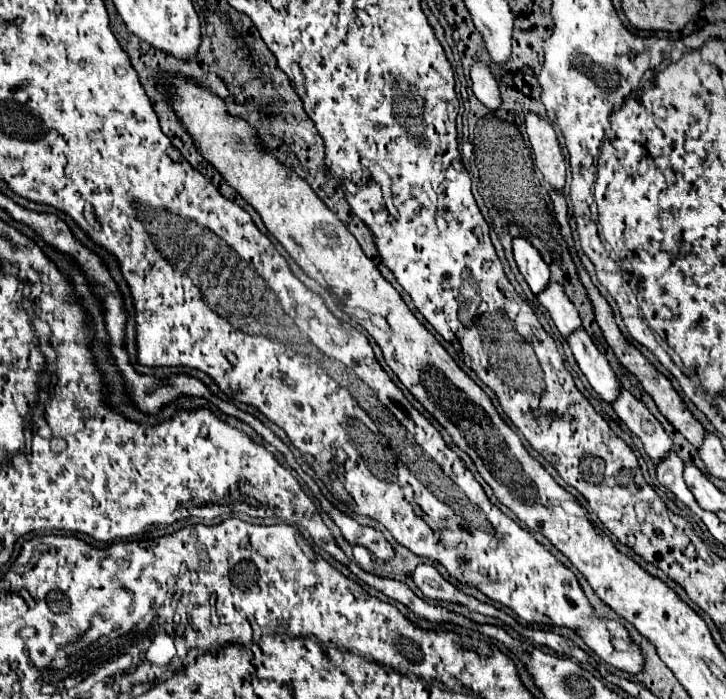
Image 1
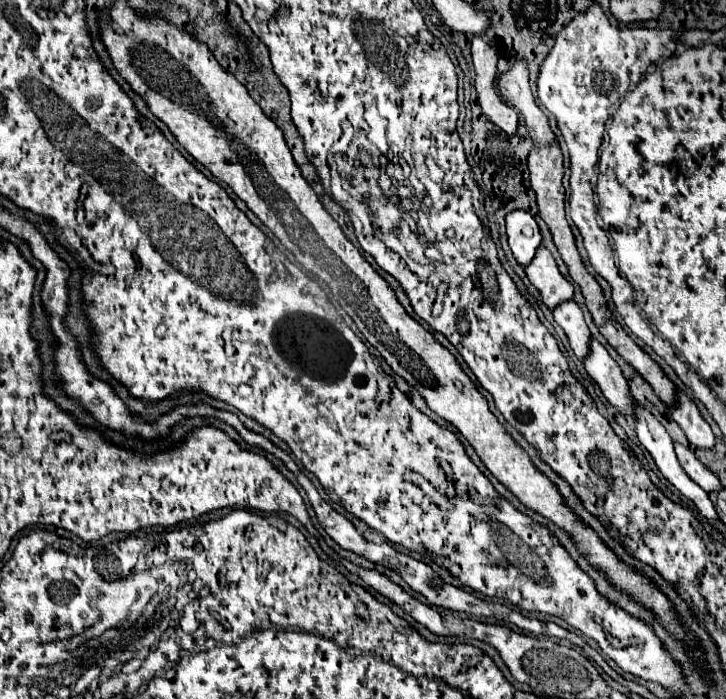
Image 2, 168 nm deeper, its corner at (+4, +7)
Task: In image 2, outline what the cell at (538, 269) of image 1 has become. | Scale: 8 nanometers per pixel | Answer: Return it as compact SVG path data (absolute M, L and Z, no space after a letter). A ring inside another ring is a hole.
M514 210L506 216L506 232L516 262L520 266L528 266L542 244L536 220L528 212Z

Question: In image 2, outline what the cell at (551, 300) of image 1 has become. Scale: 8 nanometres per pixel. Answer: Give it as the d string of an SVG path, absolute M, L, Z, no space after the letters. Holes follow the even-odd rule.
M540 246L536 258L532 260L532 264L528 264L524 268L528 280L538 288L542 302L554 310L558 308L562 302L572 300L574 296L574 286L560 274L552 254Z

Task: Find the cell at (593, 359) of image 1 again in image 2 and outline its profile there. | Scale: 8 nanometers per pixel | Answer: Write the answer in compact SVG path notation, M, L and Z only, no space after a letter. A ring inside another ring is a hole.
M572 300L572 302L564 302L564 306L558 306L554 310L554 320L558 322L558 326L566 332L570 346L576 354L578 360L586 360L590 354L590 330L582 318L582 310L580 306Z

